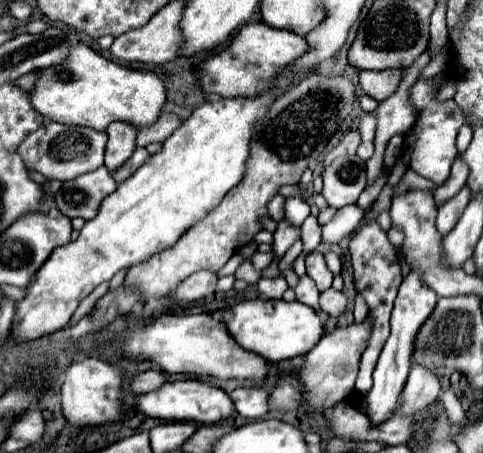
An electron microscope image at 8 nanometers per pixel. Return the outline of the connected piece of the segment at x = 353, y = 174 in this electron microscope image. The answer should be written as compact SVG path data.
M357 155L337 157L321 173L323 191L321 195L331 207L345 207L357 201L361 191L367 185L365 179L365 161Z

